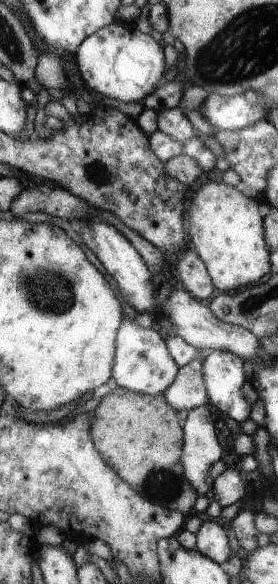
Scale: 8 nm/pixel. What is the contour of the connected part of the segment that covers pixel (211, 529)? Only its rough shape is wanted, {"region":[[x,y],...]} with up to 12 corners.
{"region":[[204,518],[196,549],[224,566],[231,559],[227,529]]}

